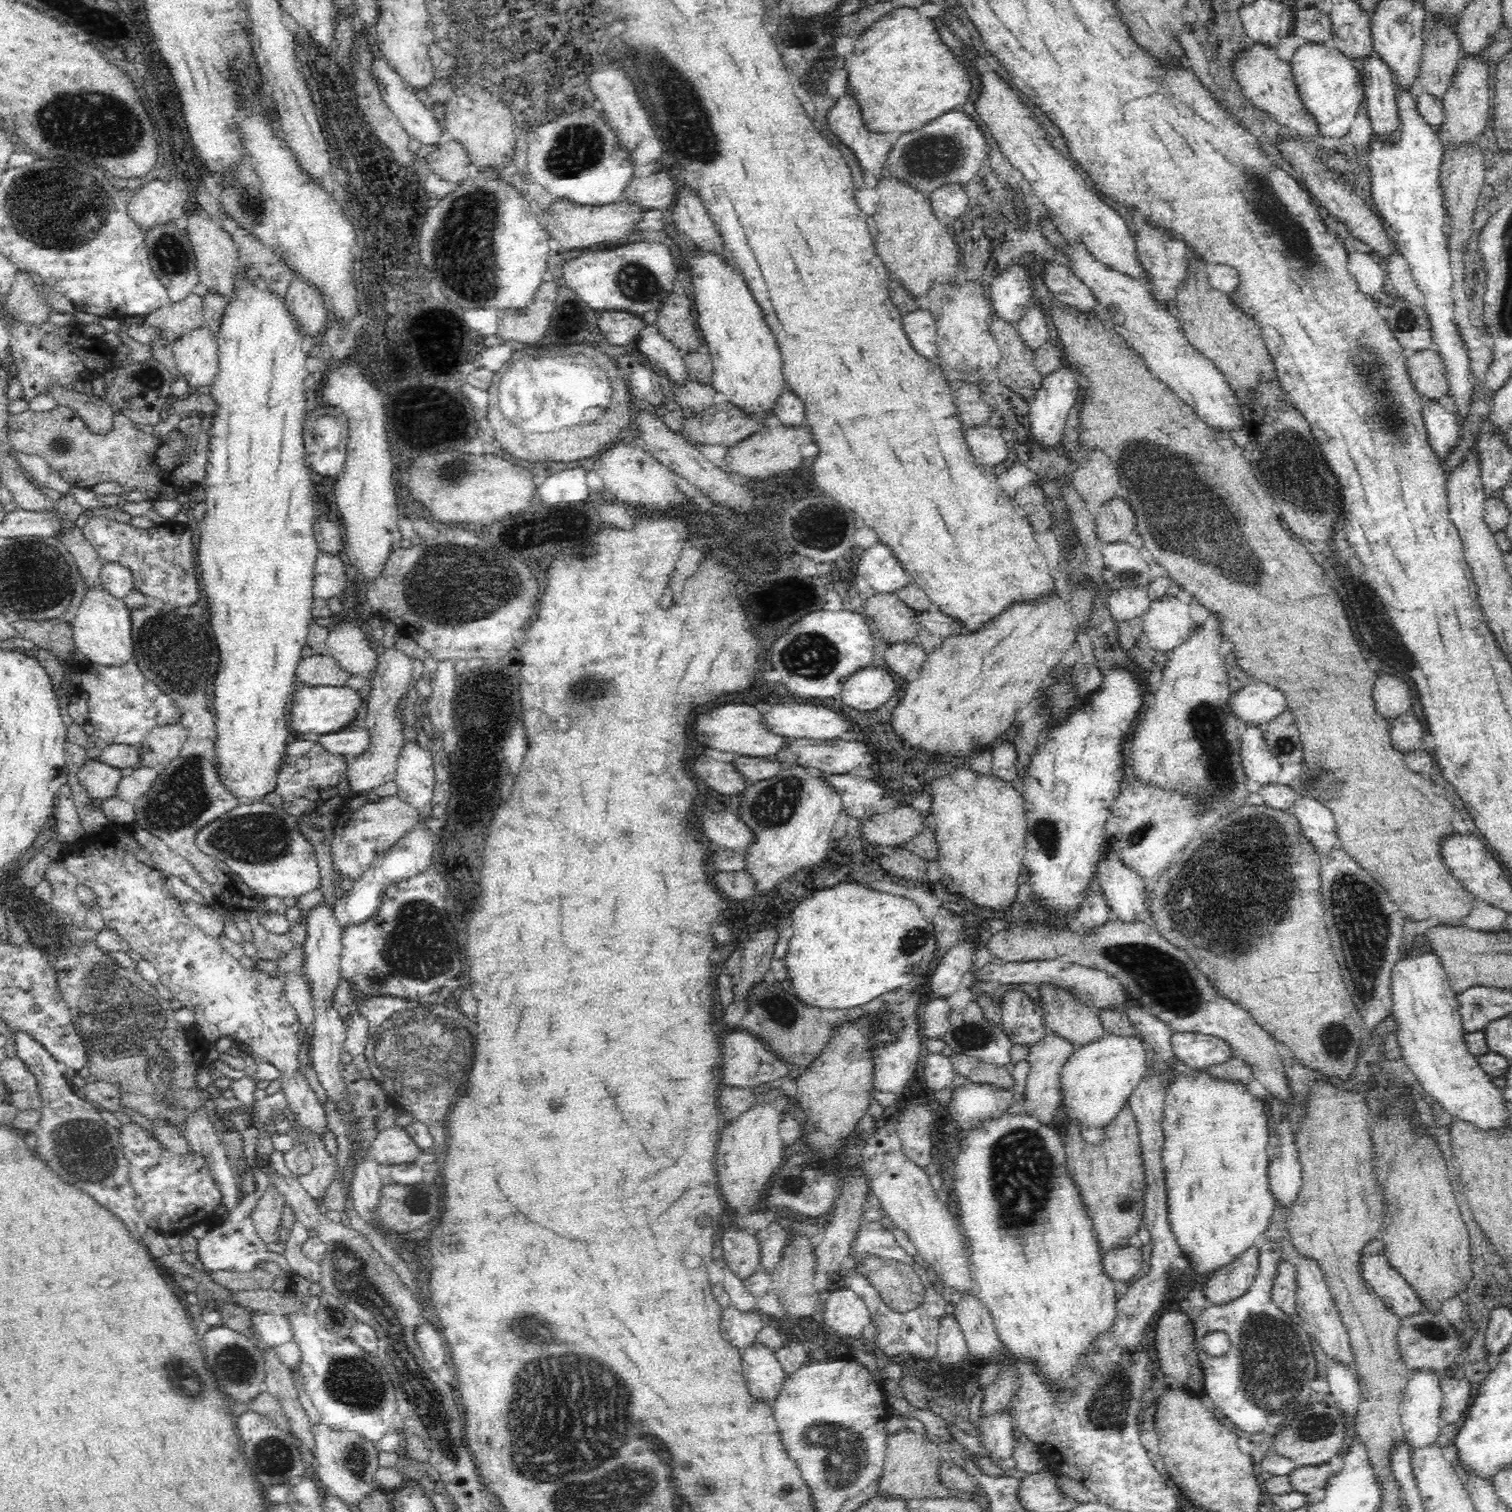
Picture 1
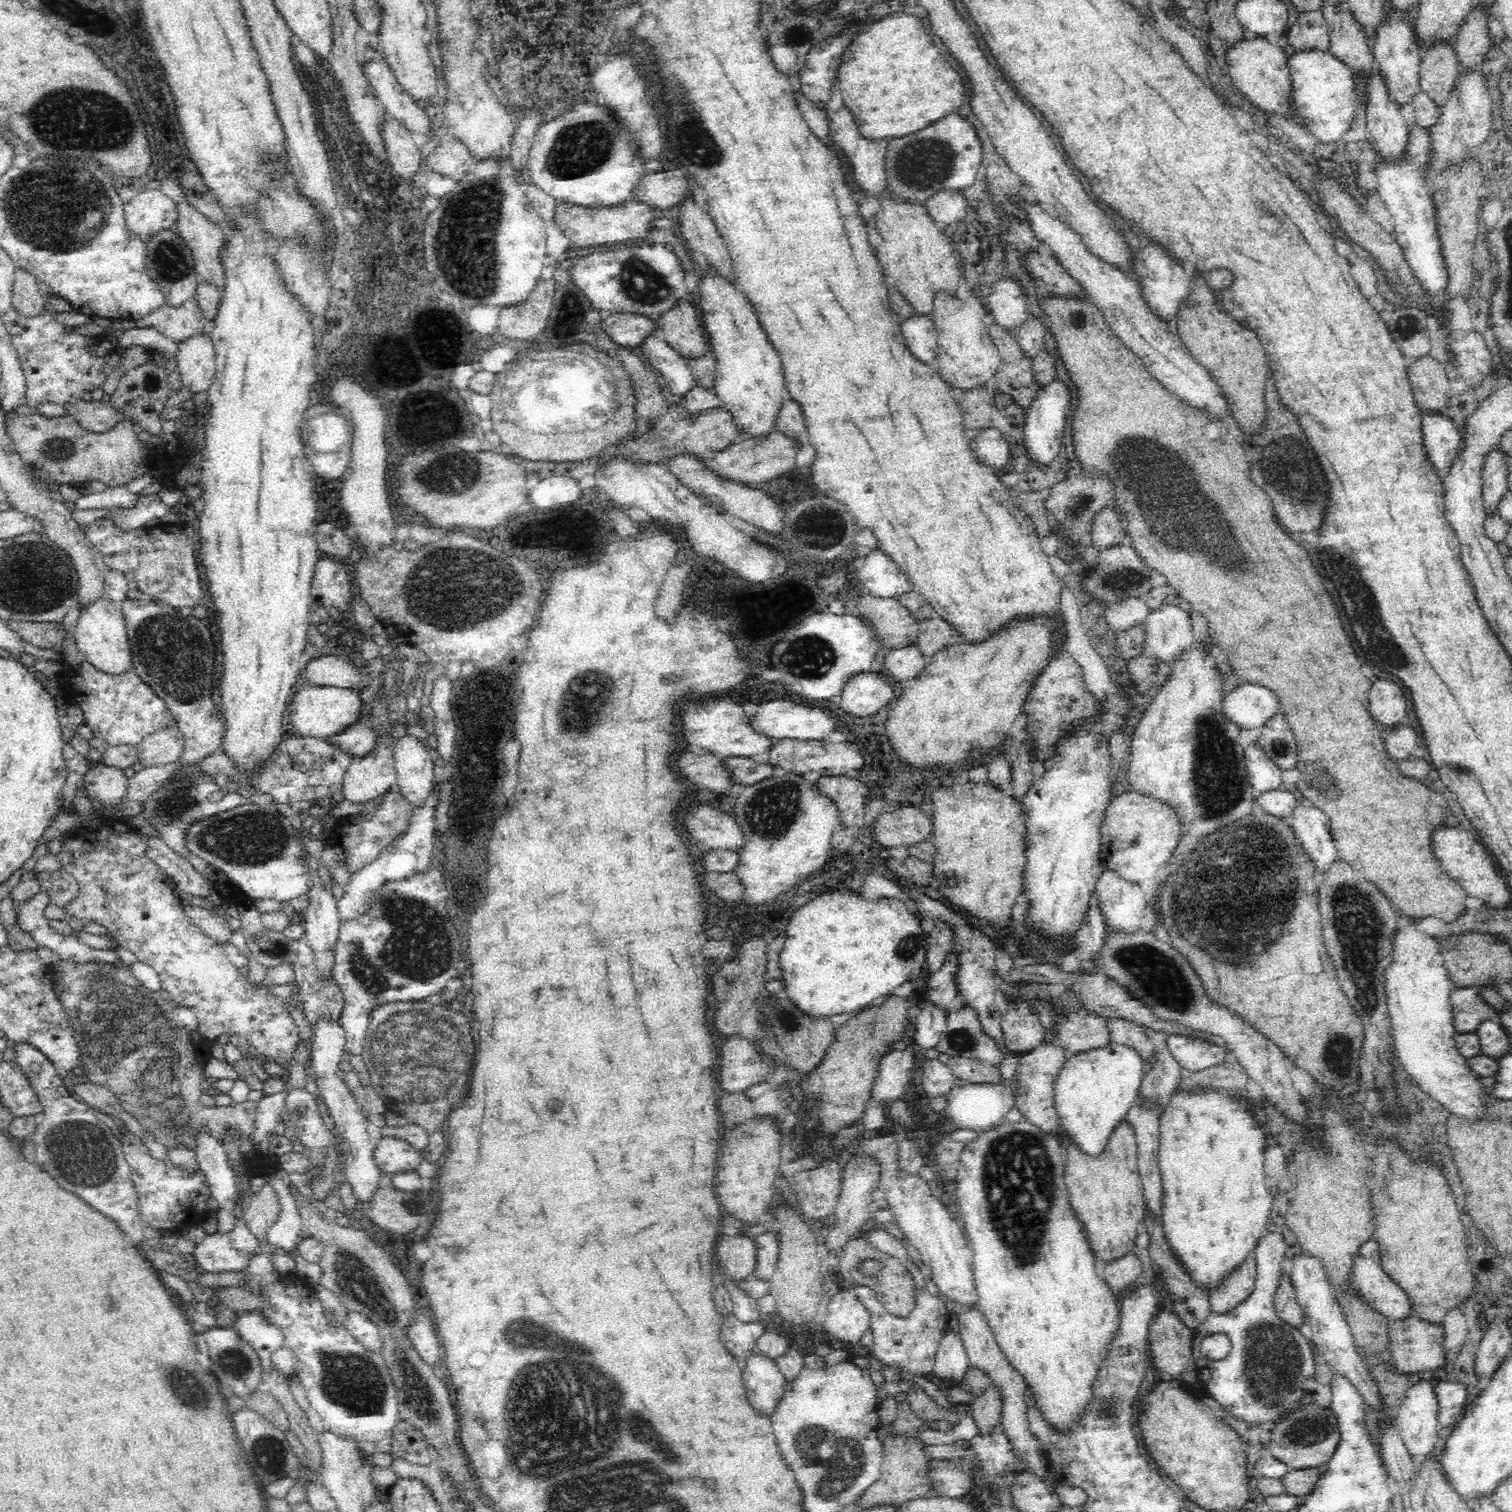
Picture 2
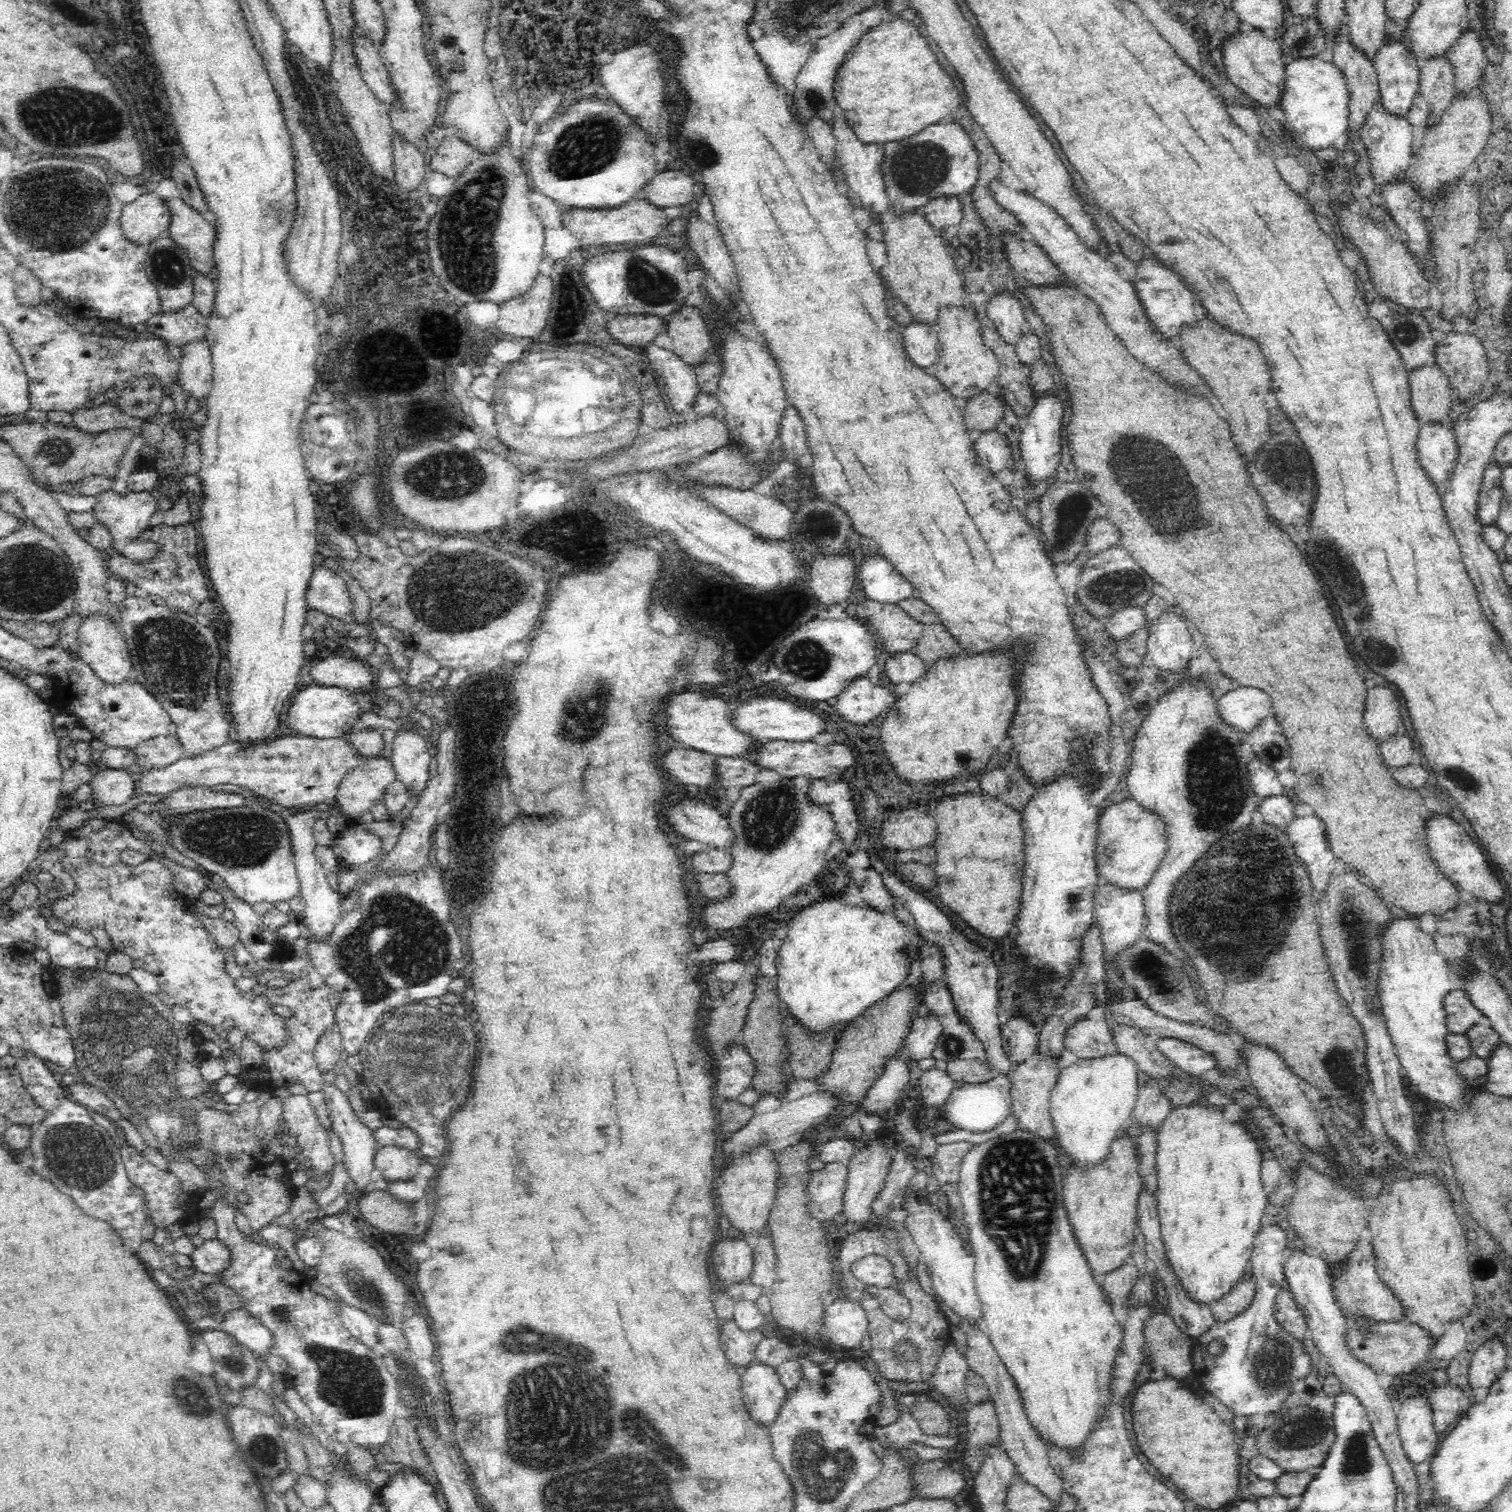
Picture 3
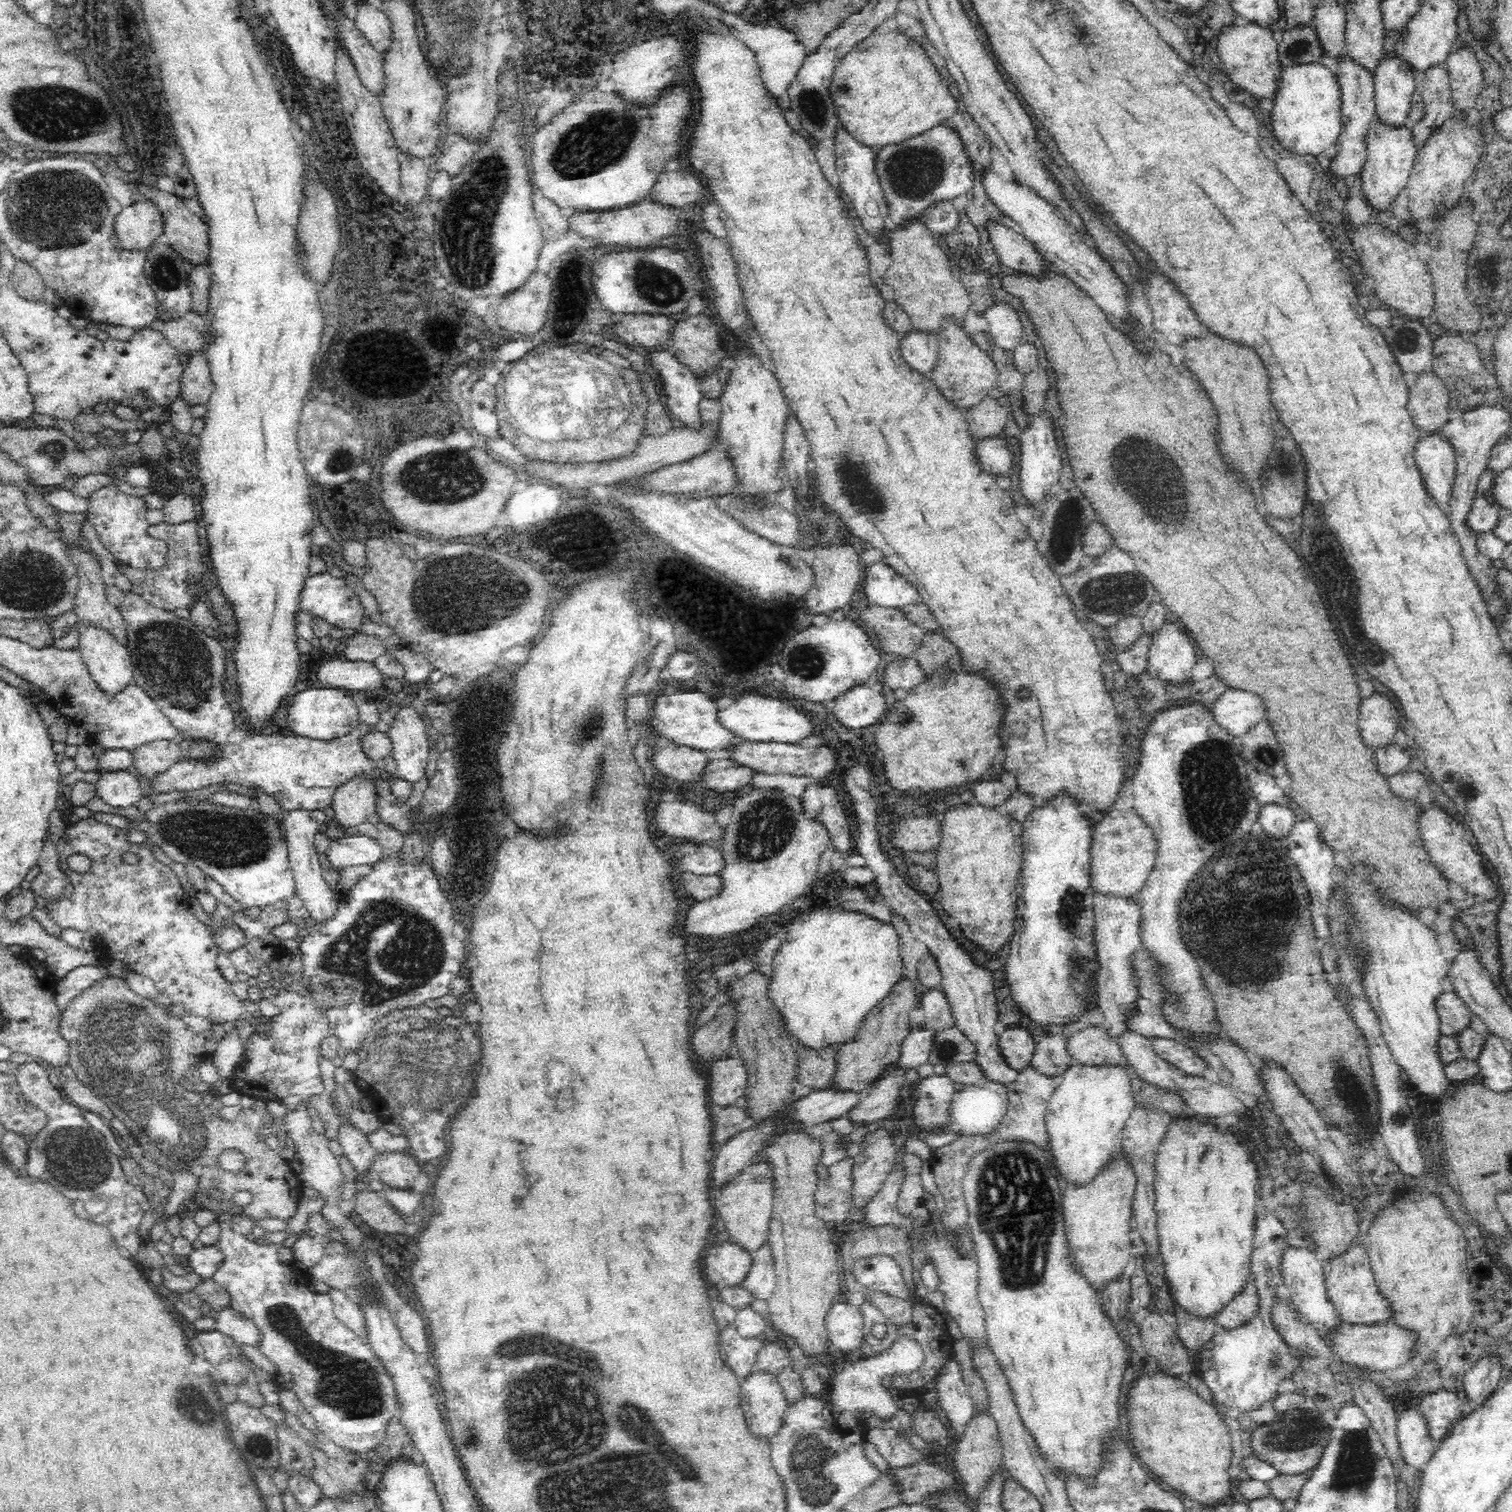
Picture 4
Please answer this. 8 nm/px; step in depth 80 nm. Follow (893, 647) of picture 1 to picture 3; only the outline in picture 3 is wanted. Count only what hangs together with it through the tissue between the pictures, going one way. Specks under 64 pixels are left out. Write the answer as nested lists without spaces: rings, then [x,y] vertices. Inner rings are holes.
[[[914,651],[891,653],[885,662],[884,674],[892,684],[914,683],[924,676],[927,665]]]

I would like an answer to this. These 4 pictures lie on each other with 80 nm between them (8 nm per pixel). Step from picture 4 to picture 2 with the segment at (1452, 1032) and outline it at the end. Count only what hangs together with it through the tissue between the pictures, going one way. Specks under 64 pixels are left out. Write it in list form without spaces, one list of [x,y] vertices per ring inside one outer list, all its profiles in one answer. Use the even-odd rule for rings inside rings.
[[[1480,987],[1455,988],[1452,990],[1451,1002],[1455,1013],[1455,1026],[1459,1033],[1475,1032],[1484,1022],[1501,1016],[1501,1012],[1491,1008],[1491,1004],[1480,996]]]

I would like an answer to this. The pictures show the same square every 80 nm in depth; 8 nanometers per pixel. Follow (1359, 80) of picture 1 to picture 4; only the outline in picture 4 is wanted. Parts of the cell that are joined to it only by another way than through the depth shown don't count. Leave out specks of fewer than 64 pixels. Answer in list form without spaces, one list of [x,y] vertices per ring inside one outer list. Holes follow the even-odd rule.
[[[1318,61],[1285,66],[1273,105],[1271,114],[1268,114],[1268,126],[1280,145],[1290,150],[1292,156],[1309,154],[1316,157],[1340,138],[1343,125],[1342,88],[1338,76]]]

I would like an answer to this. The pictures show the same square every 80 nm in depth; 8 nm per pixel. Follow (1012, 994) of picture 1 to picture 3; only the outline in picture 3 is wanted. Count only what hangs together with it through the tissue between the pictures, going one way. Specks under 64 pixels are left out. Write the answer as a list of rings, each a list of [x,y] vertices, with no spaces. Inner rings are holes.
[[[1012,1016],[1006,1024],[1001,1025],[1003,1048],[1006,1055],[1015,1064],[1038,1050],[1041,1030],[1032,1018]]]

